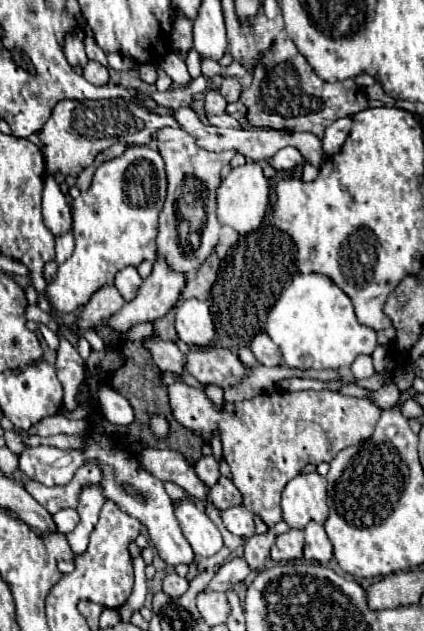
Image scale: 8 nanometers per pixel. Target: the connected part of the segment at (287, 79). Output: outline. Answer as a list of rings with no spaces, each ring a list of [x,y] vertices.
[[[291,39],[275,41],[253,73],[253,83],[241,93],[241,103],[247,107],[247,121],[253,127],[269,127],[279,131],[309,131],[323,137],[327,125],[341,117],[351,117],[367,109],[367,95],[353,79],[327,83],[315,75],[307,59],[297,51]]]

